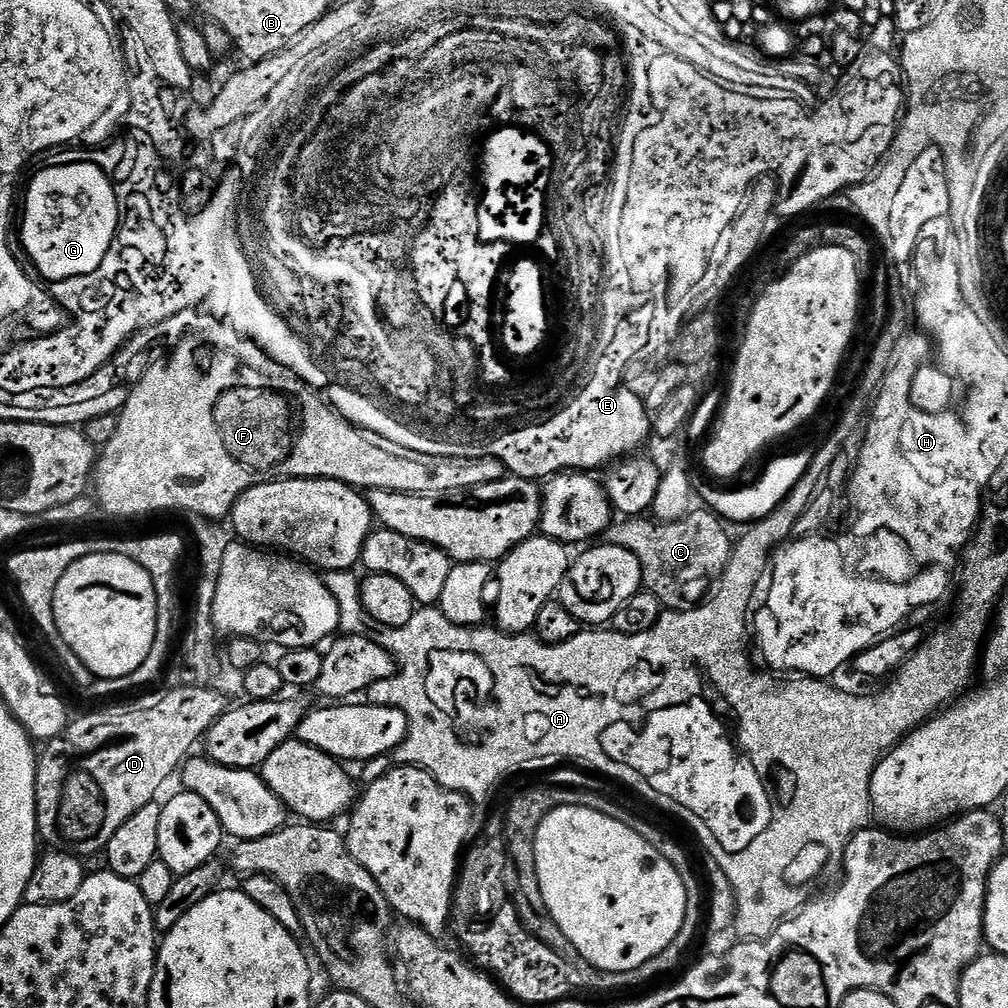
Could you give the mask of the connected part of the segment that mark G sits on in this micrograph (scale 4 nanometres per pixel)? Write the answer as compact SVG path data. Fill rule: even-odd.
M56 168L56 172L44 172L27 185L28 201L24 204L24 248L40 271L39 279L65 282L75 273L91 271L106 256L109 241L113 239L108 228L108 212L96 212L96 216L84 216L84 204L68 204L68 200L84 200L84 184L88 184L88 200L92 200L92 184L96 184L96 200L111 203L108 183L96 168Z

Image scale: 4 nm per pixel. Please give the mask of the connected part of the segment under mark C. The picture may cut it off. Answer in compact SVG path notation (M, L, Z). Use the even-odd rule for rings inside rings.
M693 510L681 520L671 522L657 522L652 518L620 518L613 522L603 534L603 543L622 546L640 559L644 575L643 587L665 609L685 612L698 604L703 604L705 600L709 599L721 574L728 568L734 547L733 537L728 537L728 532L724 529L726 527L725 521L721 517L711 510L703 511Z

